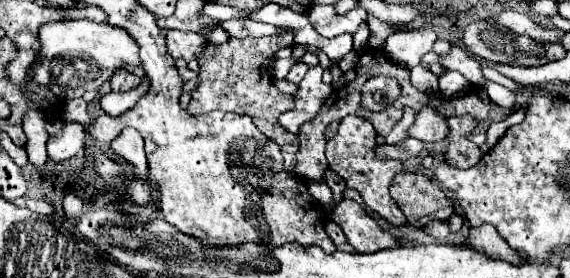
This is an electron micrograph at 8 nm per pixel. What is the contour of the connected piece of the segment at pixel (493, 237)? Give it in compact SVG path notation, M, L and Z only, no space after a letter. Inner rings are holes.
M484 224L484 226L472 226L470 228L470 236L466 240L468 246L474 246L476 250L484 250L494 258L500 260L512 260L512 262L520 262L522 258L518 256L516 250L512 250L496 232L496 228L492 224Z

